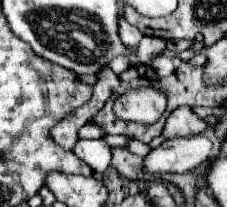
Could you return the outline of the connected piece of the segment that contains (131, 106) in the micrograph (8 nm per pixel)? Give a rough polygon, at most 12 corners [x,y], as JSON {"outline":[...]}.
{"outline":[[155,86],[127,88],[113,102],[123,120],[153,124],[167,108]]}

